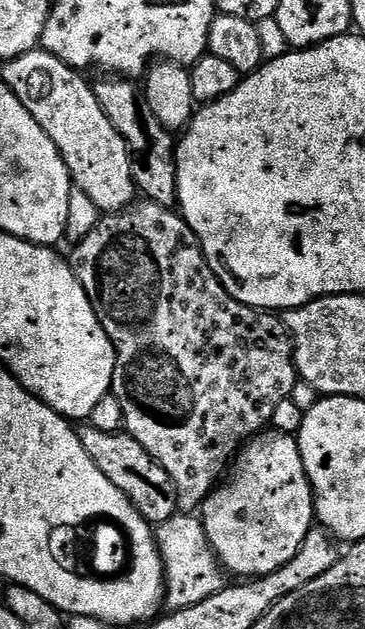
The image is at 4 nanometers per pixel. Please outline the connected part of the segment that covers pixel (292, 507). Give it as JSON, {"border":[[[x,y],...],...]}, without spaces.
{"border":[[[277,432],[255,434],[238,451],[225,481],[202,501],[200,517],[202,526],[210,537],[210,547],[217,554],[219,563],[238,577],[235,579],[267,578],[272,572],[284,568],[284,564],[288,564],[288,560],[292,560],[292,556],[300,552],[304,536],[308,536],[316,522],[314,489],[306,475],[297,437]]]}

